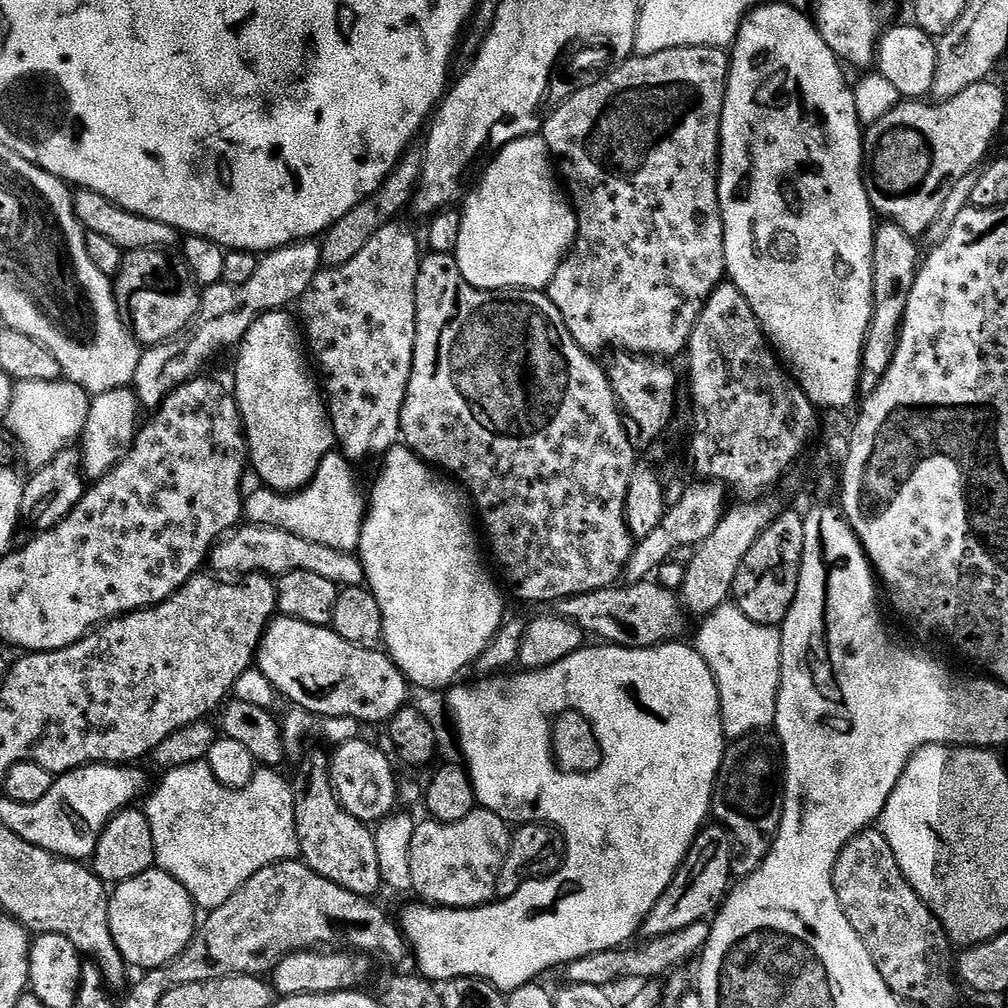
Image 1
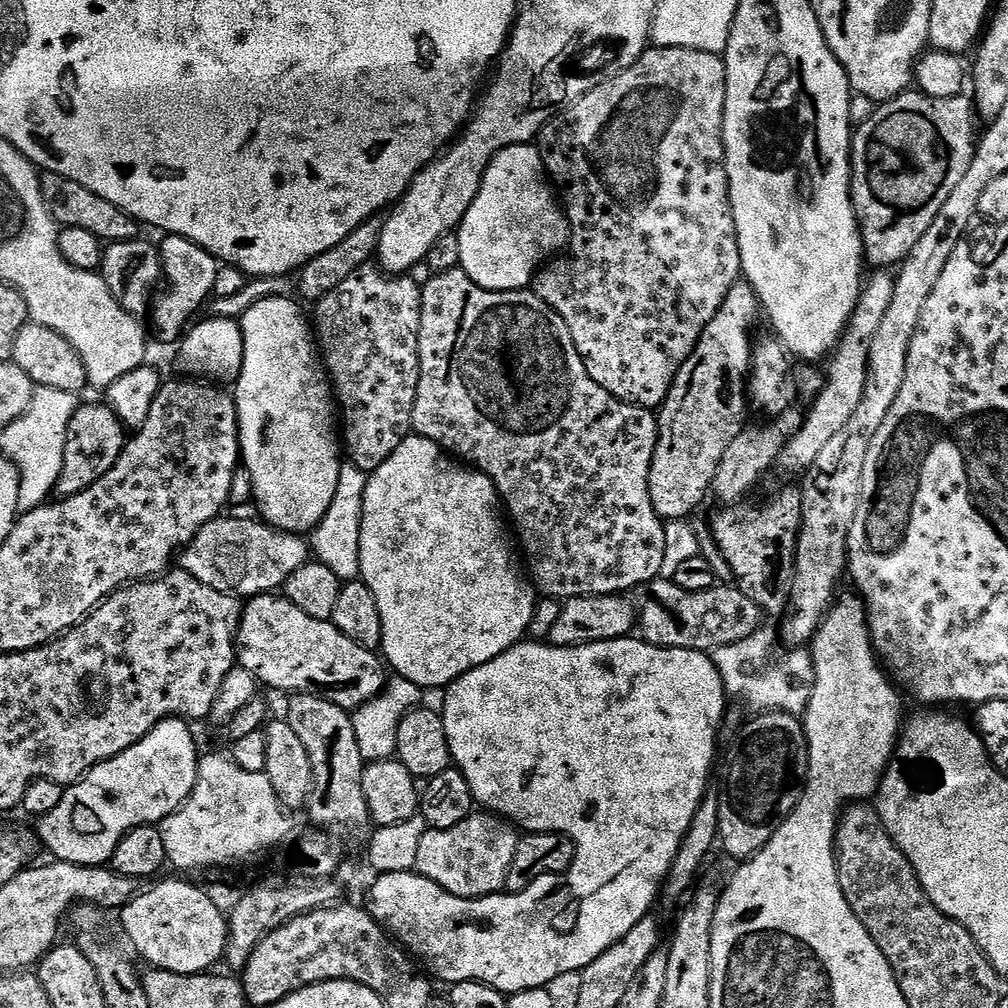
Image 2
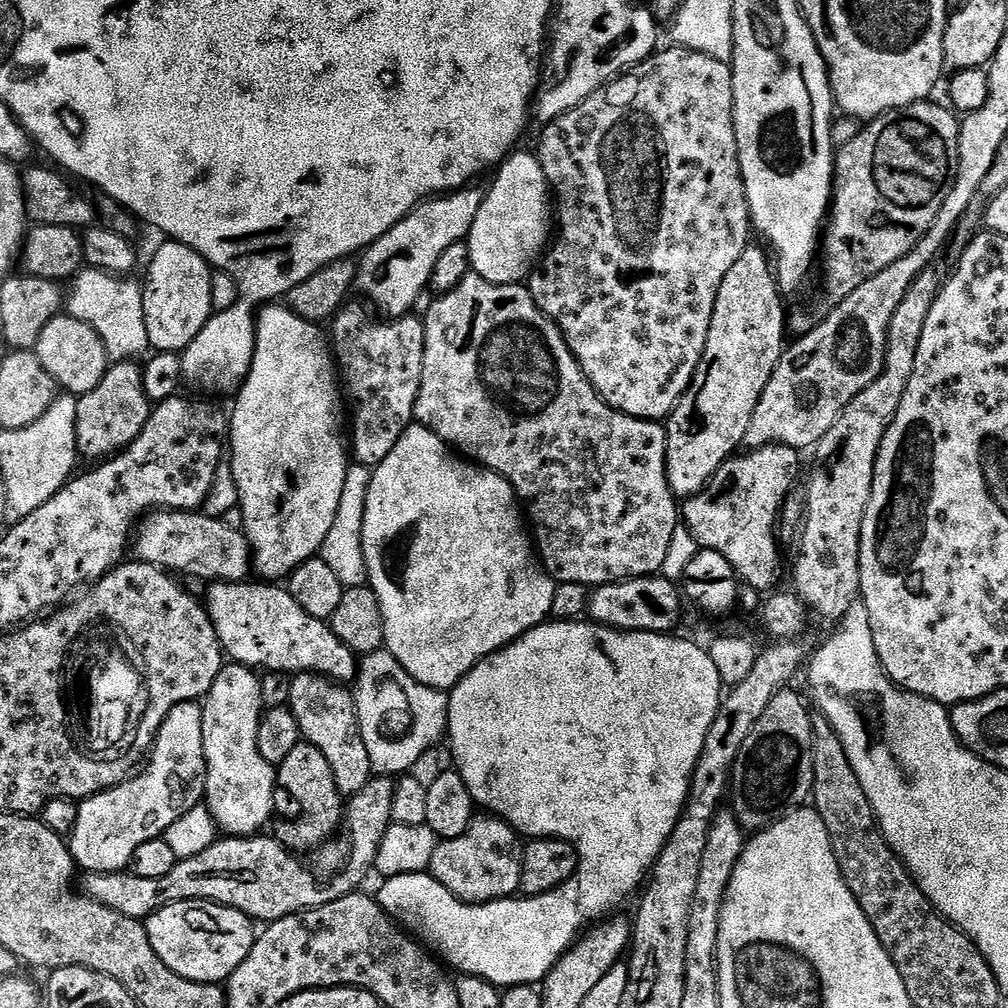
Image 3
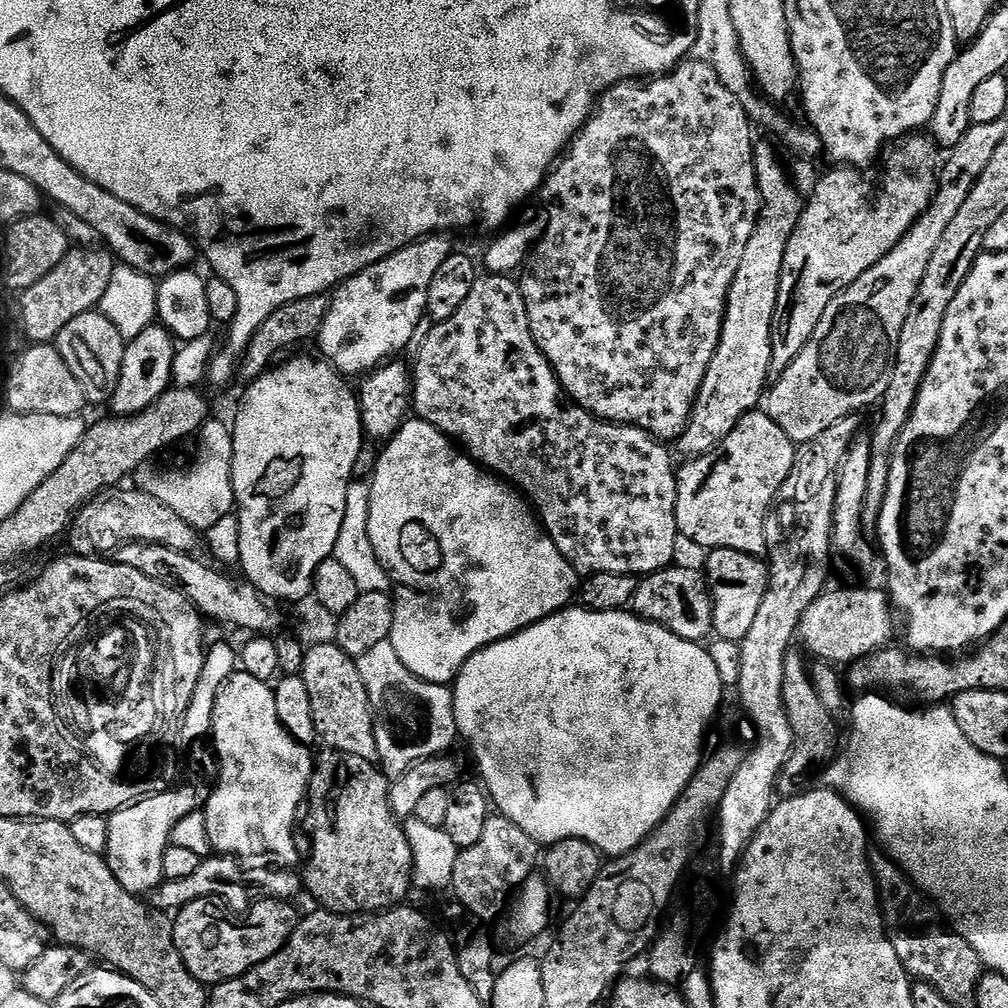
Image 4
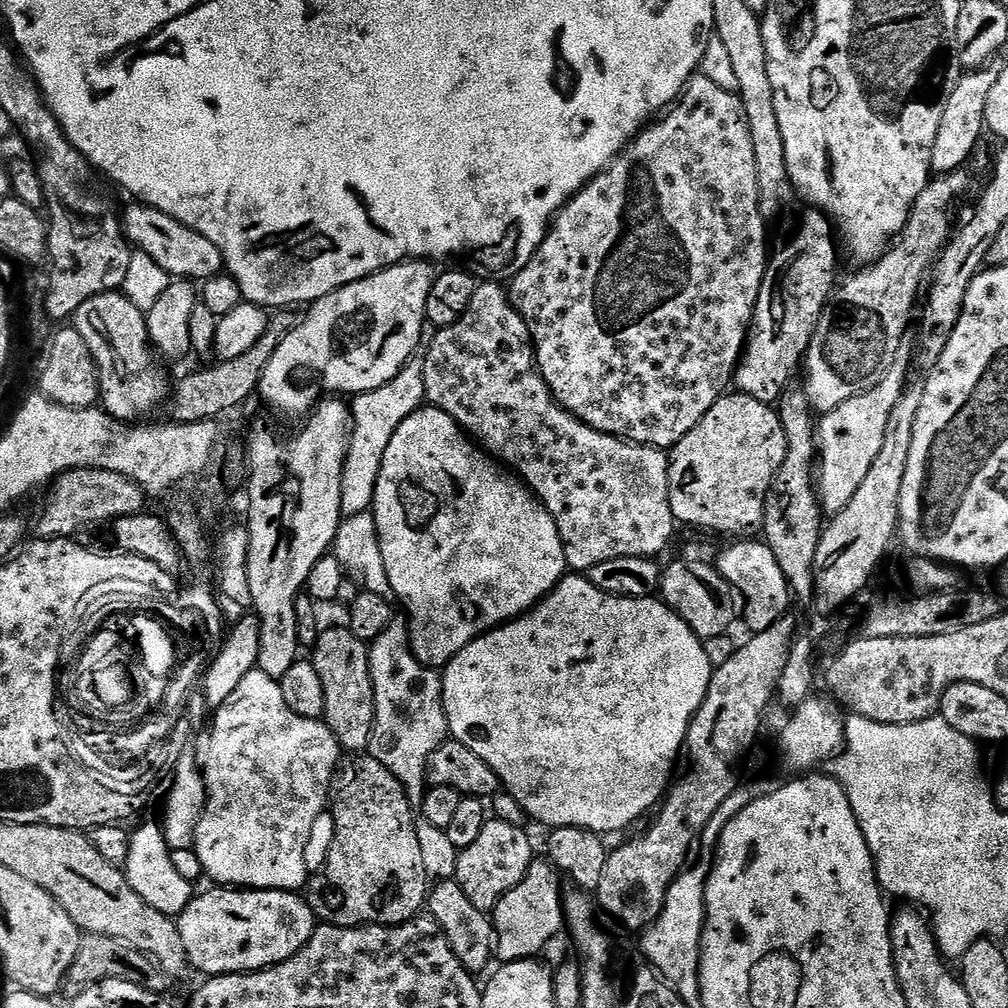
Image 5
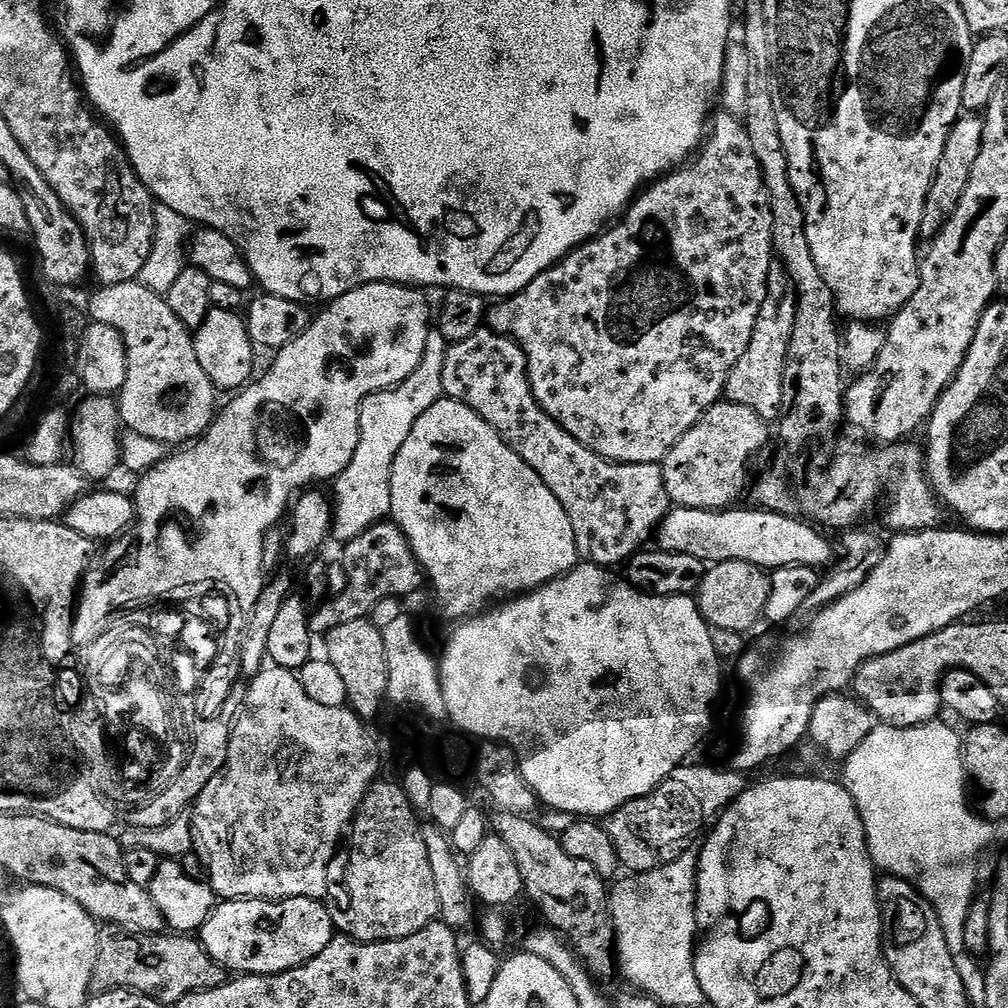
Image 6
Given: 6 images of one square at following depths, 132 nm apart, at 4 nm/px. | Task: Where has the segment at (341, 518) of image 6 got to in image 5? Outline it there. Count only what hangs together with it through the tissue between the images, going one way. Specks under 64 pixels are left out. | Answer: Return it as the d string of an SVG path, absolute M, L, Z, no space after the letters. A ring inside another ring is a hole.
M417 354L408 359L408 365L386 386L378 386L378 390L364 392L351 401L352 434L348 442L348 457L342 470L342 506L341 513L345 517L369 511L374 498L374 490L378 486L378 470L382 470L382 458L386 454L386 446L390 446L390 438L394 438L394 430L402 426L410 414L426 404L426 374L424 373L424 357Z

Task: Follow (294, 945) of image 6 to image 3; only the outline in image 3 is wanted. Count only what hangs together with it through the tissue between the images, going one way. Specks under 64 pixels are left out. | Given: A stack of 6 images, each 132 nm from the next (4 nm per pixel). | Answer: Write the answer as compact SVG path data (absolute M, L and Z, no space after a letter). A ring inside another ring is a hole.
M212 900L174 902L148 917L146 927L150 946L154 946L154 954L158 954L161 962L170 966L170 970L174 970L174 974L199 984L223 985L227 982L234 974L234 970L238 970L238 966L242 966L242 962L246 962L258 935L258 928L252 917L244 912L239 912L237 908L228 908L225 904L215 904Z

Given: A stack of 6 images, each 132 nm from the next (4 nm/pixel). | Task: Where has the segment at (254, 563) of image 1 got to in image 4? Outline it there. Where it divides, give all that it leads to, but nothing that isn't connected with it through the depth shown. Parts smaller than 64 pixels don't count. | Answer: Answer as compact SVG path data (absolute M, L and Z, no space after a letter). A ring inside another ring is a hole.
M132 486L109 488L100 495L93 496L72 517L66 533L66 540L72 543L71 551L78 556L89 555L90 550L96 554L112 554L121 544L157 544L170 550L191 553L196 539L196 529L178 518L178 514L174 514L170 506L162 506L158 498Z

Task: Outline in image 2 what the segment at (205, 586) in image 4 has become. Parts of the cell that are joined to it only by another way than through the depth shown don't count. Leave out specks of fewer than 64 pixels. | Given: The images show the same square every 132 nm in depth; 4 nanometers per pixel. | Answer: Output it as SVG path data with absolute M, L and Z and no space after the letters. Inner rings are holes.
M280 594L254 596L243 605L240 629L236 635L236 651L239 667L250 670L250 674L254 674L261 685L269 684L280 692L288 692L287 694L310 694L326 698L326 702L334 702L334 706L349 710L358 709L379 696L386 685L385 661L373 649L358 646L353 640L346 638L346 634L339 632L331 620L319 620L310 618L310 614L302 614L298 606L294 606Z

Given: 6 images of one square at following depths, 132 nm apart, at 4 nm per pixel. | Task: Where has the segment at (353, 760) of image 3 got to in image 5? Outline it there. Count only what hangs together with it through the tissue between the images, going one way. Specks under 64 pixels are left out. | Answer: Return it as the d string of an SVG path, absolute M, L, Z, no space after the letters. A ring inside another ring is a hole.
M351 628L321 632L310 649L310 659L318 678L322 678L322 694L326 694L323 721L345 753L367 749L375 725L375 692L371 682L369 645L358 639Z

